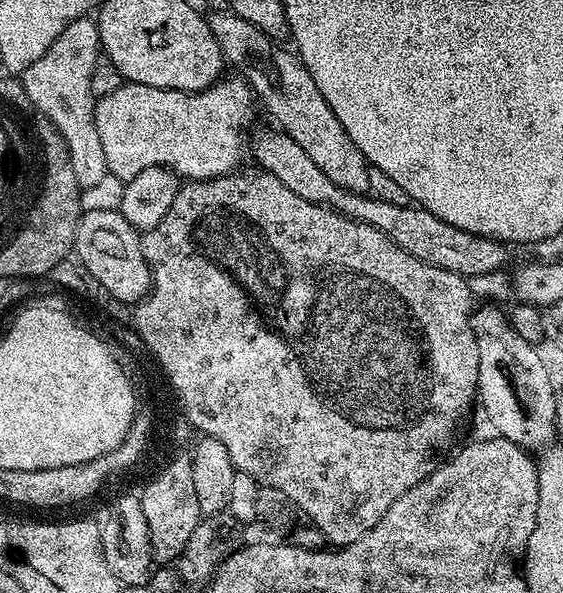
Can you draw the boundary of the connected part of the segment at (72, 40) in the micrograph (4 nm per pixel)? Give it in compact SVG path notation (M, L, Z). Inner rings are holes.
M90 18L74 20L60 34L60 38L56 38L56 42L52 42L52 46L48 46L46 51L48 60L54 60L54 92L42 92L40 98L31 98L29 103L41 115L50 118L52 126L56 126L56 130L60 130L61 135L66 132L78 132L78 138L80 138L80 132L92 132L92 126L96 126L94 121L96 97L92 94L90 87L92 86L92 70L96 70L101 52L102 43L100 42L98 25Z

